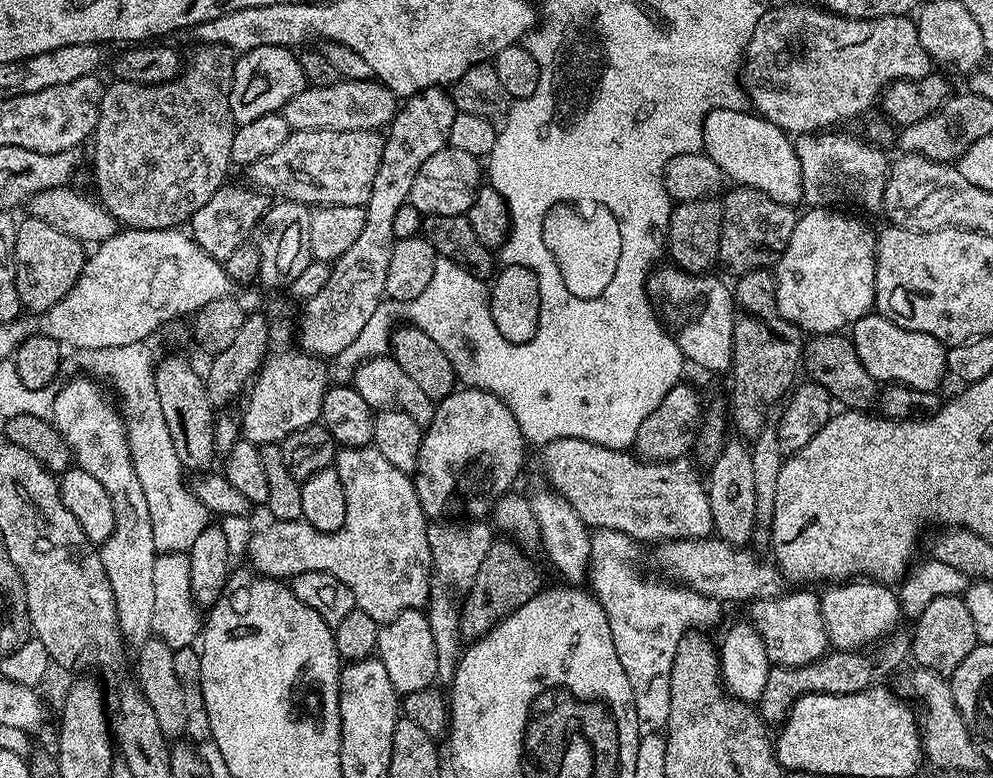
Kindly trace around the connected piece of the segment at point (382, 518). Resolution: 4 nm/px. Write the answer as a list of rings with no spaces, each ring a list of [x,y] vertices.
[[[375,446],[366,448],[340,448],[338,452],[339,459],[348,463],[348,472],[346,471],[346,479],[344,489],[346,490],[346,522],[337,530],[337,532],[323,532],[322,530],[314,530],[314,526],[305,524],[300,520],[277,520],[268,522],[264,529],[253,531],[252,535],[246,541],[246,556],[252,559],[252,564],[257,573],[261,576],[271,576],[273,580],[287,581],[289,578],[302,574],[303,572],[325,572],[326,574],[334,574],[334,578],[338,578],[338,582],[346,582],[346,586],[352,588],[352,593],[356,599],[356,606],[363,610],[366,614],[370,614],[370,618],[374,618],[377,622],[387,622],[393,620],[395,616],[404,612],[408,608],[423,609],[428,602],[430,593],[430,581],[432,578],[432,555],[430,554],[430,546],[428,545],[428,526],[429,517],[424,515],[420,499],[416,493],[416,485],[413,477],[407,472],[398,470],[398,466],[390,466],[390,462],[386,462],[386,458],[382,458],[382,454]]]

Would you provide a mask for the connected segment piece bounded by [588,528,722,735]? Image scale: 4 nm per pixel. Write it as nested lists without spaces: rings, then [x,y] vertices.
[[[609,528],[595,529],[591,536],[591,566],[588,580],[593,595],[606,610],[618,660],[630,680],[630,688],[634,690],[635,713],[638,716],[639,730],[641,735],[646,735],[659,733],[668,723],[673,663],[681,641],[690,629],[704,630],[704,627],[714,625],[720,616],[722,606],[719,601],[710,599],[709,596],[702,595],[687,585],[668,580],[658,582],[640,574],[639,570],[634,567],[633,558],[636,548],[638,548],[637,543],[622,531]]]

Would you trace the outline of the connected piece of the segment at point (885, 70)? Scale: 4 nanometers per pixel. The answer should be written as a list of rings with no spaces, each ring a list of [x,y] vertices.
[[[808,2],[808,4],[784,4],[781,8],[769,7],[764,11],[747,48],[744,50],[742,68],[745,73],[752,72],[752,77],[749,80],[747,77],[746,80],[746,96],[749,101],[752,99],[753,105],[751,104],[751,107],[759,115],[764,116],[770,122],[774,122],[774,126],[778,126],[786,133],[815,134],[821,130],[831,129],[833,127],[831,124],[840,124],[843,120],[850,120],[854,116],[860,115],[871,104],[875,105],[884,89],[894,83],[894,81],[917,80],[923,76],[933,75],[934,61],[932,55],[926,50],[926,46],[922,46],[922,38],[918,38],[915,19],[906,16],[891,16],[890,18],[882,18],[881,20],[855,20],[849,16],[839,16],[833,12],[828,12],[824,8],[816,7],[815,3]]]

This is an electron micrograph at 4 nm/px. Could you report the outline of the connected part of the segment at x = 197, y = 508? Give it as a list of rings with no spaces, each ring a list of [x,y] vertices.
[[[138,341],[126,346],[110,346],[109,349],[77,351],[76,364],[80,367],[77,369],[91,374],[97,381],[109,380],[114,396],[116,391],[115,399],[124,418],[134,474],[138,474],[138,482],[142,482],[142,490],[146,494],[146,507],[150,509],[157,553],[186,554],[197,541],[198,534],[209,526],[210,513],[206,506],[202,506],[202,502],[198,502],[186,480],[184,484],[186,472],[178,462],[174,441],[170,439],[166,417],[162,415],[162,406],[158,402],[158,390],[154,386],[156,367],[148,346],[145,341]]]

